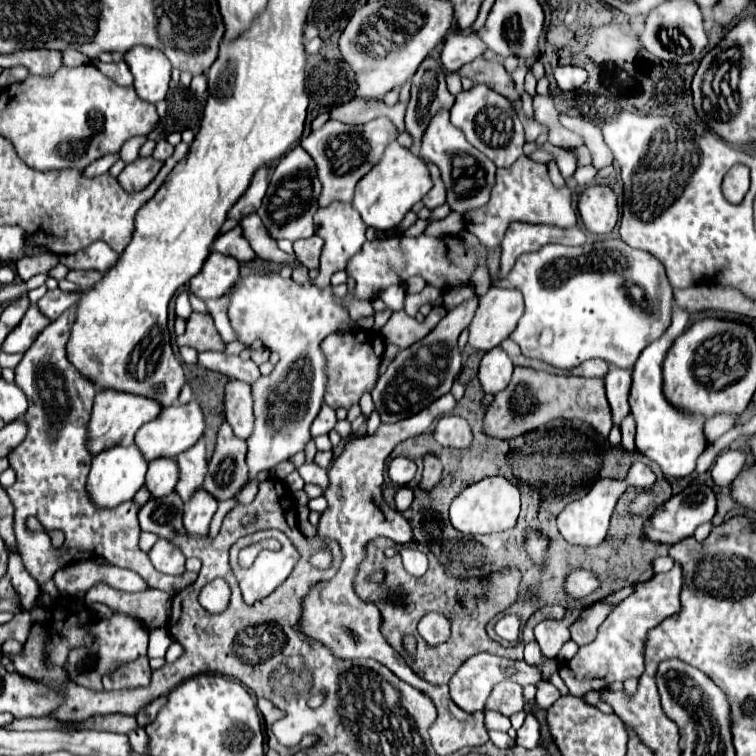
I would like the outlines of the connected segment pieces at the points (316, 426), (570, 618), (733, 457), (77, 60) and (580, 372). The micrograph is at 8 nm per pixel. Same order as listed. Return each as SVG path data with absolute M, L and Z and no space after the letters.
M324 404L322 410L318 412L316 420L312 422L312 436L316 438L320 434L328 434L334 428L334 424L336 424L336 414L328 404Z
M566 610L564 620L542 620L534 628L536 640L538 640L544 656L554 658L558 654L558 650L562 648L562 644L566 640L570 640L568 626L570 626L570 622L576 622L576 618L580 618L580 612L582 610Z
M728 450L728 452L722 452L714 466L712 466L712 480L714 484L718 486L726 486L732 482L732 478L744 468L744 462L746 462L748 454L742 452L742 450Z
M64 50L62 52L62 64L64 66L80 66L80 64L88 64L90 58L86 58L84 54L76 52L76 50Z
M586 360L580 366L572 368L570 374L572 376L584 376L584 378L604 378L608 372L608 364L602 360Z

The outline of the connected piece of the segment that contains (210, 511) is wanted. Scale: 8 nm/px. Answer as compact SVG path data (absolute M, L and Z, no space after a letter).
M196 490L190 500L184 504L184 526L188 534L200 534L206 536L210 520L216 512L218 500L206 492L206 490Z

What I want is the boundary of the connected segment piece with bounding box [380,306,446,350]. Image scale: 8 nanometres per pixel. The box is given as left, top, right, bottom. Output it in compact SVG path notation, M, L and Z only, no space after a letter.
M434 306L432 312L424 318L424 322L410 318L404 310L400 310L392 314L392 318L386 322L386 326L380 332L386 338L386 342L396 344L400 350L404 350L414 342L418 342L418 338L424 338L444 316L446 316L446 308L442 306Z

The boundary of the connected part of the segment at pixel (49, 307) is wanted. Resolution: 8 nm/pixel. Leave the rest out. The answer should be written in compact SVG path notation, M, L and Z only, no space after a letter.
M60 288L56 290L48 290L44 294L44 298L38 302L38 308L48 316L48 318L58 318L58 314L62 314L64 310L72 308L78 300L80 300L82 292L62 292Z

